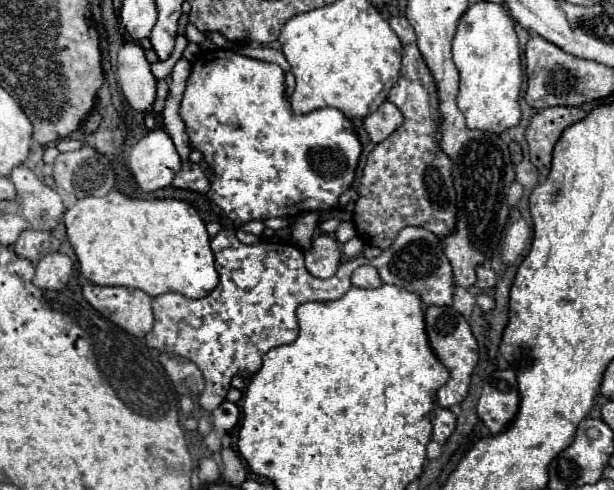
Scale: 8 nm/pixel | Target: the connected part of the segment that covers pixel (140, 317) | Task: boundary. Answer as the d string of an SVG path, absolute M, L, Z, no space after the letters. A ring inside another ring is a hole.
M84 284L84 298L108 320L126 332L142 338L154 324L152 298L142 290L130 290L120 286L96 286Z

